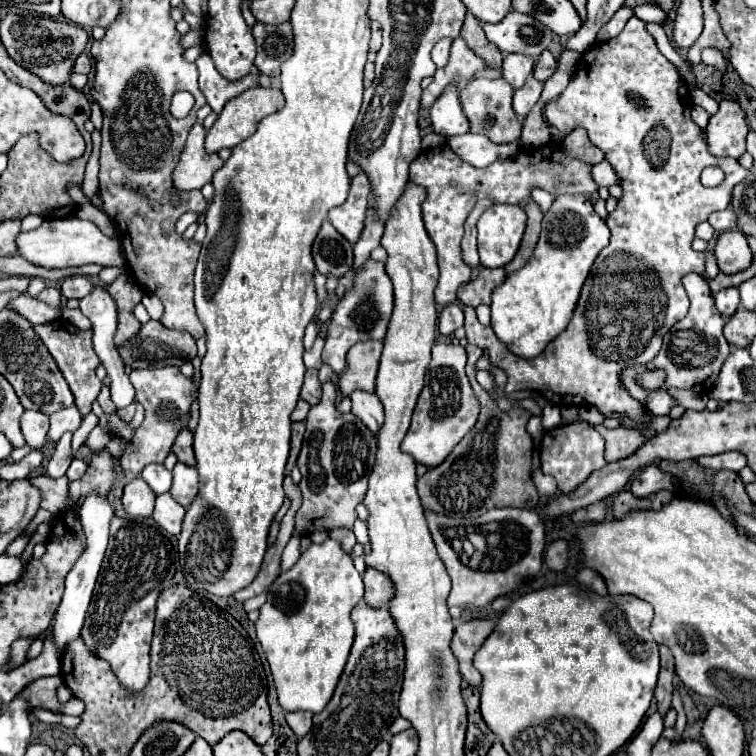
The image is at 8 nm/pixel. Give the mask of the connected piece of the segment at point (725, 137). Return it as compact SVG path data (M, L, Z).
M720 101L720 109L710 117L708 127L708 149L712 155L738 159L746 151L746 115L736 101Z

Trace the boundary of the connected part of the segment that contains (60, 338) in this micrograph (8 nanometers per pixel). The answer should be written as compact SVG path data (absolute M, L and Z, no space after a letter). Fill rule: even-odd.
M56 319L52 323L36 325L34 329L42 337L42 341L46 343L50 355L56 359L64 379L68 381L68 385L70 385L70 389L74 393L74 399L76 399L76 407L82 411L82 415L88 415L92 411L92 403L96 401L96 397L100 393L100 379L94 373L94 369L100 363L98 363L98 355L94 353L94 347L92 347L90 331L76 329L70 321L64 321L64 319Z

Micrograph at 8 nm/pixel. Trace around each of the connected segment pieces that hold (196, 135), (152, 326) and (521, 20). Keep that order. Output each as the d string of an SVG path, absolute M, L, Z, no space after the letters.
M196 123L190 129L180 161L172 173L172 183L178 191L202 189L206 183L212 181L212 175L224 165L224 161L216 153L208 155L204 151L204 137L206 129L202 127L202 123Z
M148 321L140 333L124 343L122 359L132 369L166 367L184 363L184 339L186 339L186 361L196 357L196 341L190 333L164 327L160 321Z
M510 11L500 23L484 23L482 27L486 37L502 53L524 53L536 59L552 41L552 35L540 35L540 23L536 19L518 11Z

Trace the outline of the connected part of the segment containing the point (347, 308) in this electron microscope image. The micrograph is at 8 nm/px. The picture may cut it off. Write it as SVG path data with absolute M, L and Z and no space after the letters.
M374 259L366 261L362 271L358 271L354 277L354 289L344 299L340 299L326 331L322 361L328 363L336 375L346 369L346 353L356 341L364 341L368 339L368 335L378 335L378 339L384 339L392 313L392 299L392 281L384 269L384 263L378 263Z

